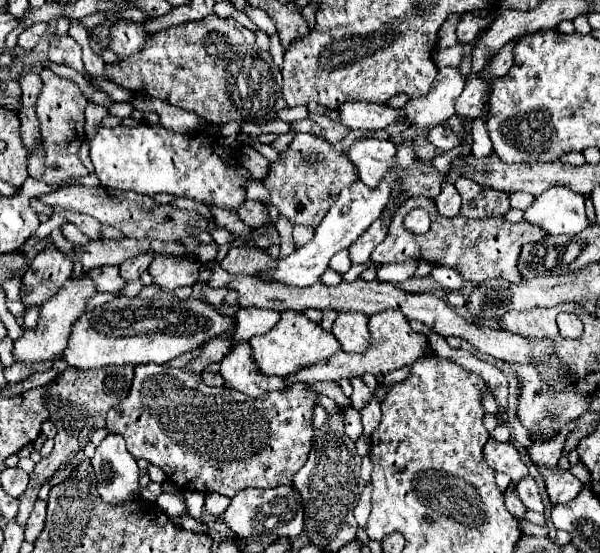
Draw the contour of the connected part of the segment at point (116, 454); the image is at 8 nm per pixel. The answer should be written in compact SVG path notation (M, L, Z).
M106 435L90 459L96 479L98 495L108 505L122 505L140 499L140 469L136 459L126 451L126 443L118 435Z

